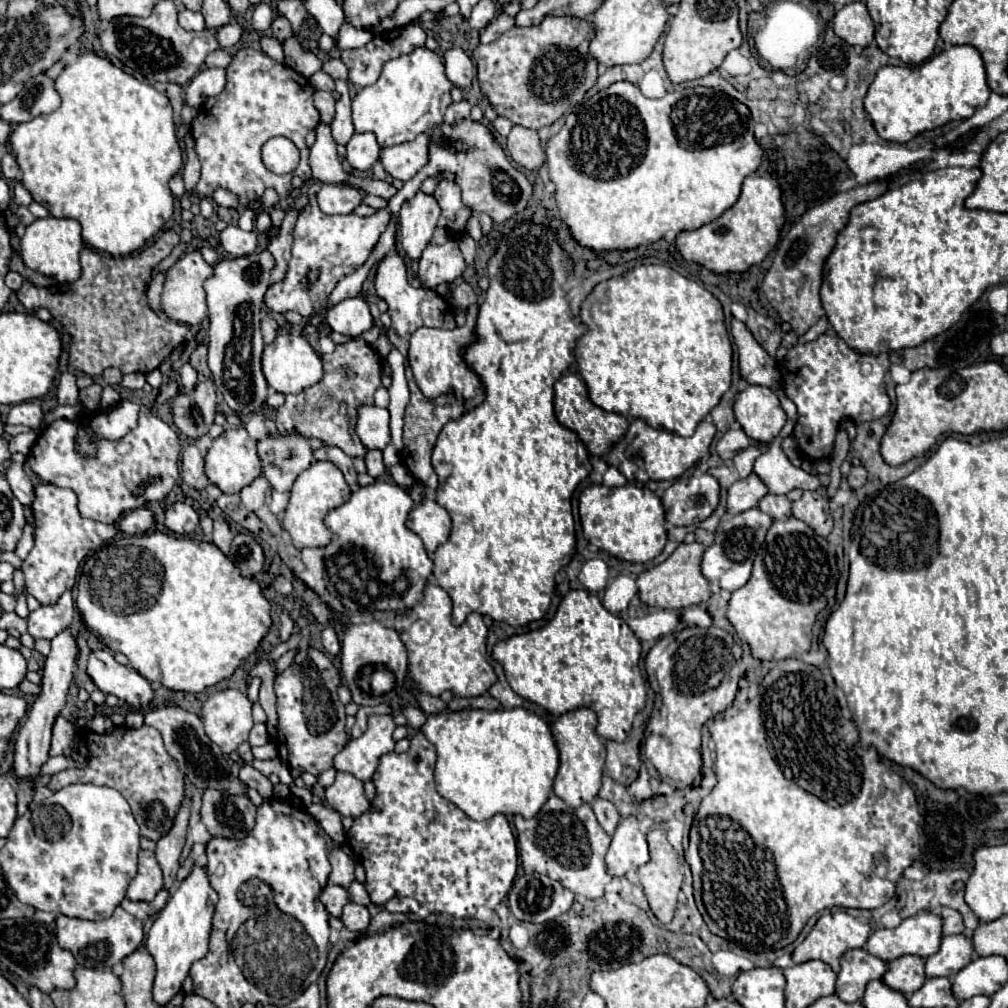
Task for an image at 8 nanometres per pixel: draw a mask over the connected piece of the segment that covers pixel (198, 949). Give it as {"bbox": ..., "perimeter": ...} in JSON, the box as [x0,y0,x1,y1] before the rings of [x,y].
{"bbox":[146,864,218,1006],"perimeter":[[[196,864],[192,866],[186,880],[178,884],[166,908],[156,916],[146,938],[146,950],[156,962],[156,978],[154,978],[154,990],[152,990],[156,1004],[166,1006],[180,992],[182,982],[190,972],[190,966],[196,960],[206,956],[216,902],[218,902],[218,894],[210,886],[206,866]]]}

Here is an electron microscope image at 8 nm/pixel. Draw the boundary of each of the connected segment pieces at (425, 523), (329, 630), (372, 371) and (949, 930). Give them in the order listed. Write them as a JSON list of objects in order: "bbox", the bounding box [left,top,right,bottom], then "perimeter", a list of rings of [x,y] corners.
[{"bbox":[406,496,452,552],"perimeter":[[[424,496],[422,502],[414,504],[406,526],[422,538],[424,548],[428,552],[434,552],[442,542],[448,540],[452,520],[450,514],[438,502]]]},{"bbox":[322,626,340,656],"perimeter":[[[326,626],[324,628],[324,632],[322,632],[322,644],[324,644],[324,650],[330,656],[338,656],[340,654],[340,640],[338,640],[338,634],[336,634],[334,626]]]},{"bbox":[276,340,382,458],"perimeter":[[[348,340],[346,344],[336,346],[332,354],[322,356],[322,360],[324,378],[298,394],[286,396],[286,402],[276,410],[276,428],[282,436],[298,432],[306,438],[318,438],[326,446],[336,446],[352,458],[364,458],[368,448],[354,432],[354,406],[374,404],[374,393],[380,388],[382,376],[380,356],[364,340]]]},{"bbox":[942,908,964,934],"perimeter":[[[944,908],[942,918],[944,918],[944,930],[942,930],[944,934],[960,934],[964,930],[964,918],[958,910]]]}]

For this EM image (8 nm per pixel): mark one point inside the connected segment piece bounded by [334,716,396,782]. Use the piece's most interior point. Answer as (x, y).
(360, 758)

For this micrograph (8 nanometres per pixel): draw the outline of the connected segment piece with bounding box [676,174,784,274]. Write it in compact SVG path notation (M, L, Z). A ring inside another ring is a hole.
M754 174L744 180L742 194L732 208L728 208L720 218L700 226L698 230L680 232L676 238L676 248L684 260L692 260L716 274L746 272L750 266L760 264L772 252L782 226L784 206L776 180Z

